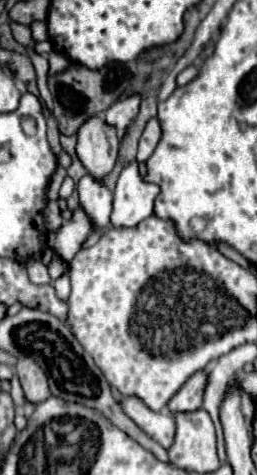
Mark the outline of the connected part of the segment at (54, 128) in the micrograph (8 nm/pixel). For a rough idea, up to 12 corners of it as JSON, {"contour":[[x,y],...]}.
{"contour":[[54,117],[47,118],[47,139],[54,154],[62,152],[60,132]]}

